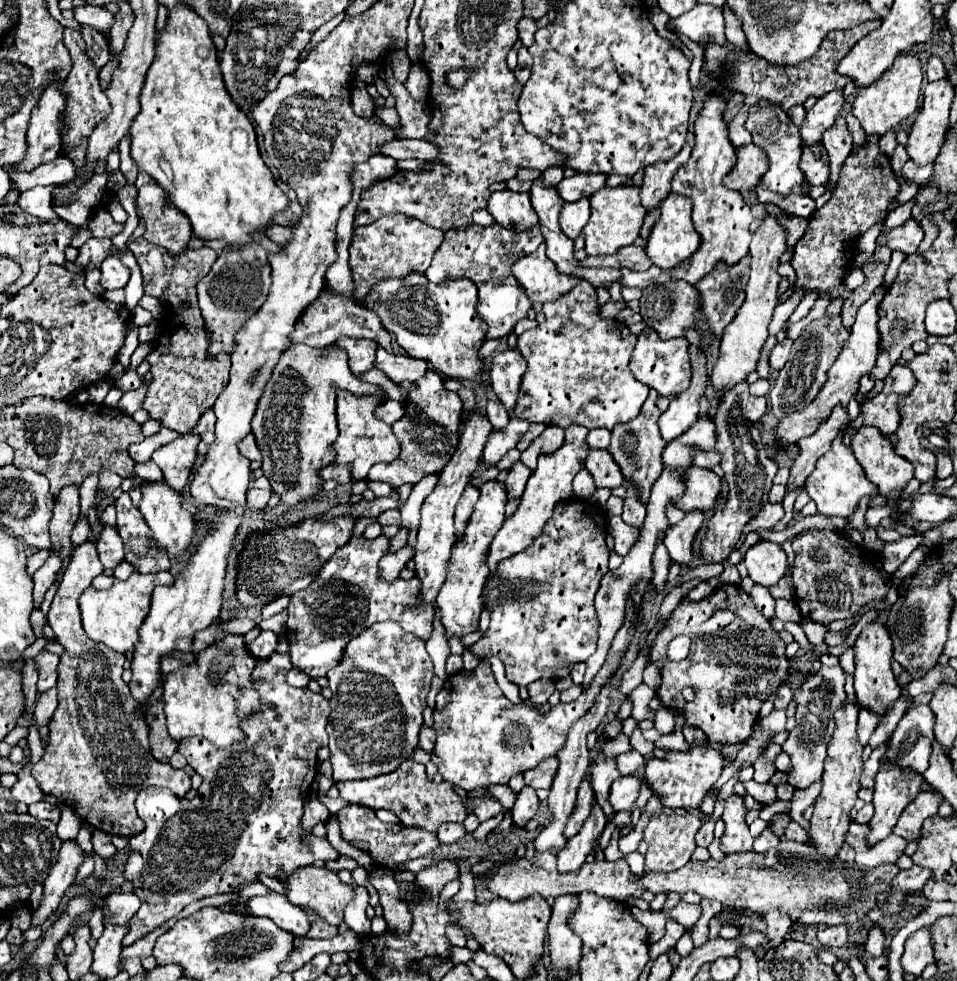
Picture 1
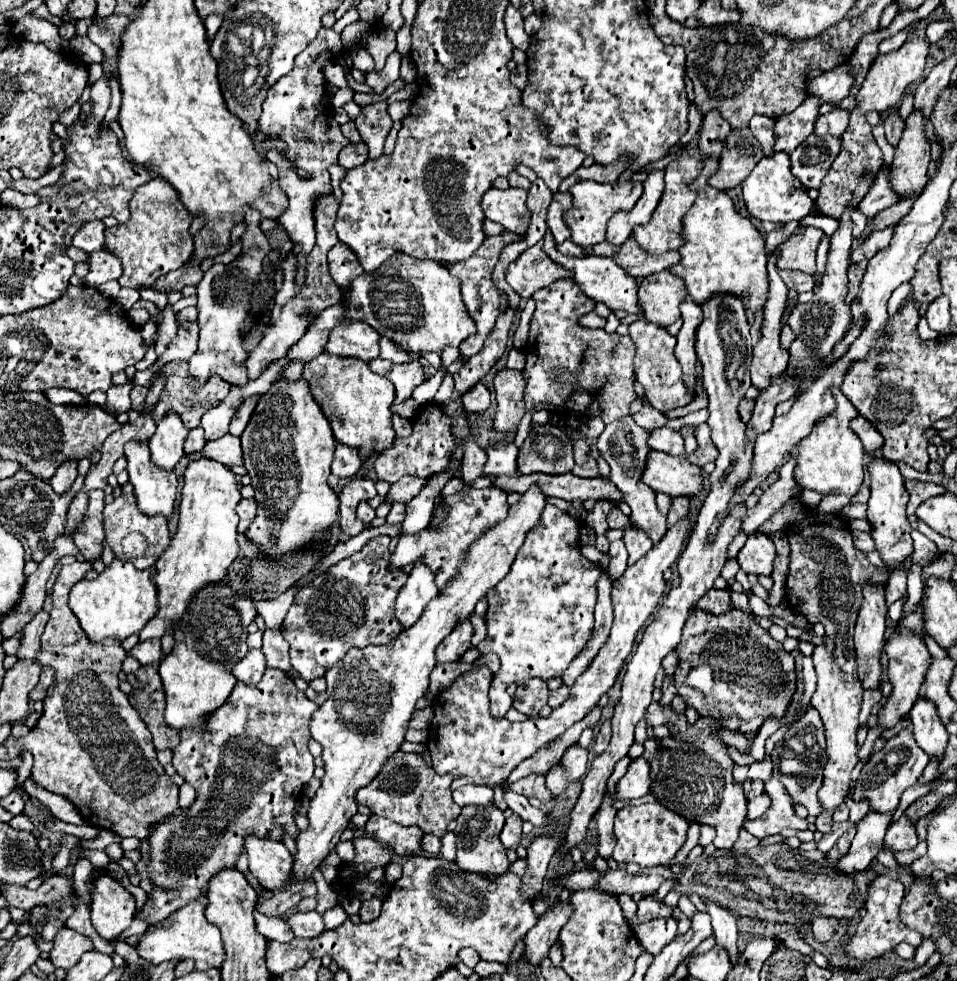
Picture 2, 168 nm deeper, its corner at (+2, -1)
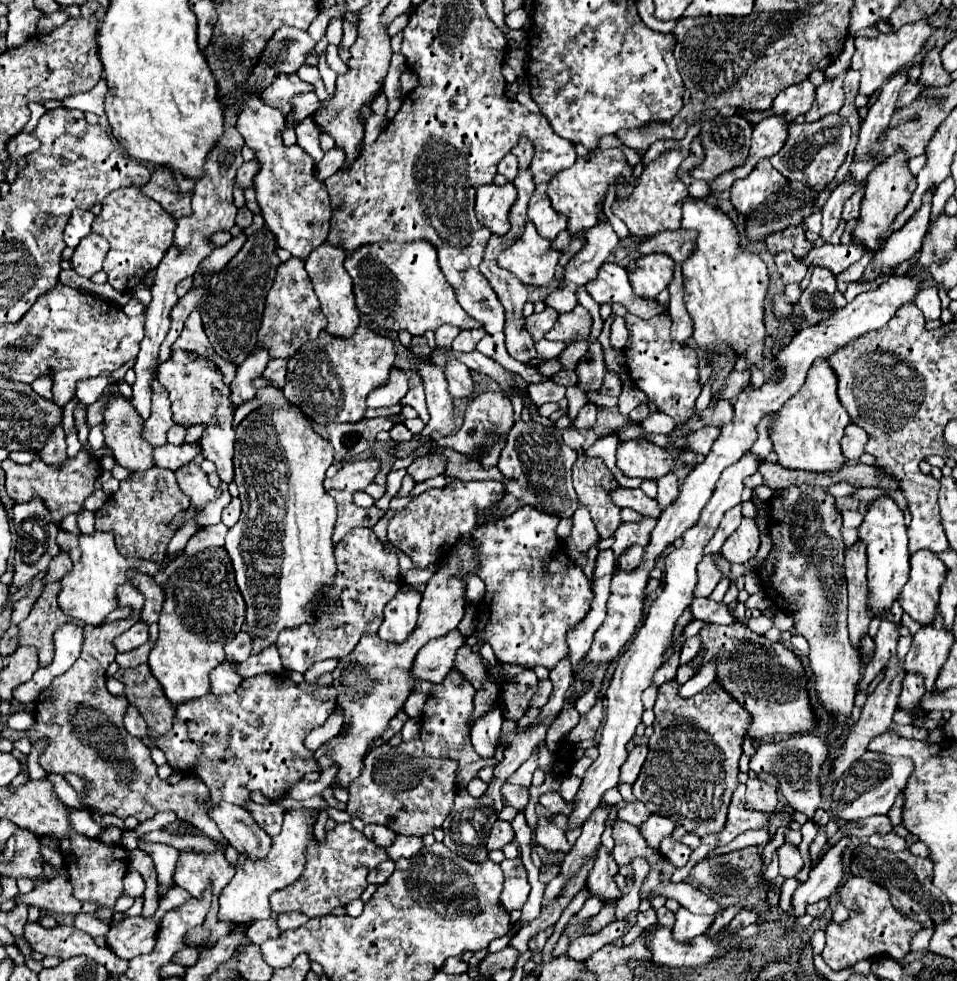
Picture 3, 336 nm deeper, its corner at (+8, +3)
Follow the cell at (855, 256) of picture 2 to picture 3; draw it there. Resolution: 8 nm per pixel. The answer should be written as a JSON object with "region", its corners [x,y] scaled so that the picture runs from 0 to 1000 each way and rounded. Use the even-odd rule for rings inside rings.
{"region":[[[888,247],[886,251],[882,249],[861,249],[857,253],[848,253],[848,257],[844,257],[844,261],[840,263],[840,267],[844,271],[861,271],[867,273],[871,279],[878,279],[880,275],[884,275],[888,269],[897,267],[903,259],[907,259],[907,253],[899,247]]]}

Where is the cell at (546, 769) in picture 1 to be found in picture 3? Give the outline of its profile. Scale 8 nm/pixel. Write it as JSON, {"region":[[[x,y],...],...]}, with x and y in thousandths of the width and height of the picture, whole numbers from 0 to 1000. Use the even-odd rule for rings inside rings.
{"region":[[[527,799],[525,801],[525,811],[539,826],[548,826],[550,820],[552,820],[552,815],[554,815],[554,803],[550,803],[550,801],[537,801],[537,799]]]}

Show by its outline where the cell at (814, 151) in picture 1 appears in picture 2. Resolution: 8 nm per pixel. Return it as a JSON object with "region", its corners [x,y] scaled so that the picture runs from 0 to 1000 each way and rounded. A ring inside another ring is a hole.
{"region":[[[846,137],[828,157],[825,173],[838,186],[840,192],[857,192],[871,159],[880,153],[880,145],[874,139]]]}

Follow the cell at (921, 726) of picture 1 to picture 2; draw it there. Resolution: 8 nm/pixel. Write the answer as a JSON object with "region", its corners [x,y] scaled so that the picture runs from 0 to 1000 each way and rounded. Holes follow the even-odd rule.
{"region":[[[953,740],[943,744],[943,746],[938,746],[932,754],[926,756],[924,765],[915,767],[907,775],[907,779],[903,779],[903,783],[899,785],[899,793],[892,799],[890,815],[899,818],[903,813],[903,815],[907,815],[909,826],[930,830],[938,822],[940,809],[949,801],[953,801],[955,797],[959,797],[959,793],[963,791],[970,775],[972,775],[972,771],[968,771],[968,767],[963,767],[963,762],[959,762],[957,754],[953,752]]]}

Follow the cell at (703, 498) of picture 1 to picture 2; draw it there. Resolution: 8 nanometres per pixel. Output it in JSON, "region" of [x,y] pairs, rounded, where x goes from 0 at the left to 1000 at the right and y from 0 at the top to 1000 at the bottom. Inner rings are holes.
{"region":[[[679,459],[671,489],[683,502],[694,502],[702,508],[725,506],[734,499],[734,479],[729,475],[717,471],[713,465],[700,465],[688,459]]]}

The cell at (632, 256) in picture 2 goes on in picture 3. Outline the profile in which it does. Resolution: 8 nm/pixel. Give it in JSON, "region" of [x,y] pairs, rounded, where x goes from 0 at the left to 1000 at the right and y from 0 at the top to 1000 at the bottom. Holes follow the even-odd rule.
{"region":[[[706,234],[706,236],[690,236],[677,245],[671,245],[665,249],[660,261],[667,265],[671,261],[677,261],[681,257],[694,257],[698,259],[706,269],[713,269],[719,261],[719,257],[723,257],[723,245],[727,241],[723,241],[723,236],[715,236],[715,234]]]}

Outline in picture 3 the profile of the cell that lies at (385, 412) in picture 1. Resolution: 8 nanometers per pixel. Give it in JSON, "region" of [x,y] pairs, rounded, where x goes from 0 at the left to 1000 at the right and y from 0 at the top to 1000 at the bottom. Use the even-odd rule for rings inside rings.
{"region":[[[414,432],[410,438],[408,438],[408,446],[414,449],[414,451],[424,451],[424,449],[431,449],[431,440],[422,434],[422,432]]]}

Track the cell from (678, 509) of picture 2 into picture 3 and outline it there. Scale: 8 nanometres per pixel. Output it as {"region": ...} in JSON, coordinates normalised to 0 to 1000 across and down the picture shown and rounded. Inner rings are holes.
{"region":[[[698,483],[698,485],[692,485],[688,491],[688,516],[692,520],[696,520],[700,514],[704,514],[704,510],[708,508],[711,499],[708,499],[708,491],[706,491],[706,483]]]}

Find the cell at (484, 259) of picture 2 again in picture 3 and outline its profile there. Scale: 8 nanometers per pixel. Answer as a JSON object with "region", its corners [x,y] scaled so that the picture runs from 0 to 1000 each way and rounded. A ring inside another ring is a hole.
{"region":[[[506,334],[481,338],[481,340],[474,345],[474,349],[472,349],[472,357],[493,359],[493,357],[497,357],[497,351],[502,349],[502,345],[504,345],[504,343],[506,343]]]}

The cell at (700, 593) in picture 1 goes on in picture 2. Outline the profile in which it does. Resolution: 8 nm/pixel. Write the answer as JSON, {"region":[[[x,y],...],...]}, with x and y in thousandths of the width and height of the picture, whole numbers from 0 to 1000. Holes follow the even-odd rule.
{"region":[[[757,599],[757,601],[740,601],[736,606],[736,610],[729,612],[729,620],[738,626],[746,626],[746,628],[752,628],[752,626],[759,626],[761,622],[765,622],[765,612],[763,612],[763,601]]]}

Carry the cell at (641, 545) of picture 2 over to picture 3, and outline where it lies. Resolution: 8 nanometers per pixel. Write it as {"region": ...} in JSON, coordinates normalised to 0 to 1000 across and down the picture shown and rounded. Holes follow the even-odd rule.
{"region":[[[662,555],[662,557],[658,557],[652,565],[648,565],[646,577],[648,577],[648,579],[665,579],[665,575],[669,575],[669,567],[671,567],[671,565],[673,565],[673,559],[667,557],[667,555]]]}

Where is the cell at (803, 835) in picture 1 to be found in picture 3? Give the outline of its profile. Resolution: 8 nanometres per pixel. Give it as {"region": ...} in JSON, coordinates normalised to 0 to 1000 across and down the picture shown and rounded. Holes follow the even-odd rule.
{"region":[[[800,845],[782,846],[776,850],[770,852],[765,858],[758,862],[752,862],[743,867],[740,873],[762,870],[774,864],[778,864],[785,861],[799,862],[806,856],[805,850]]]}

